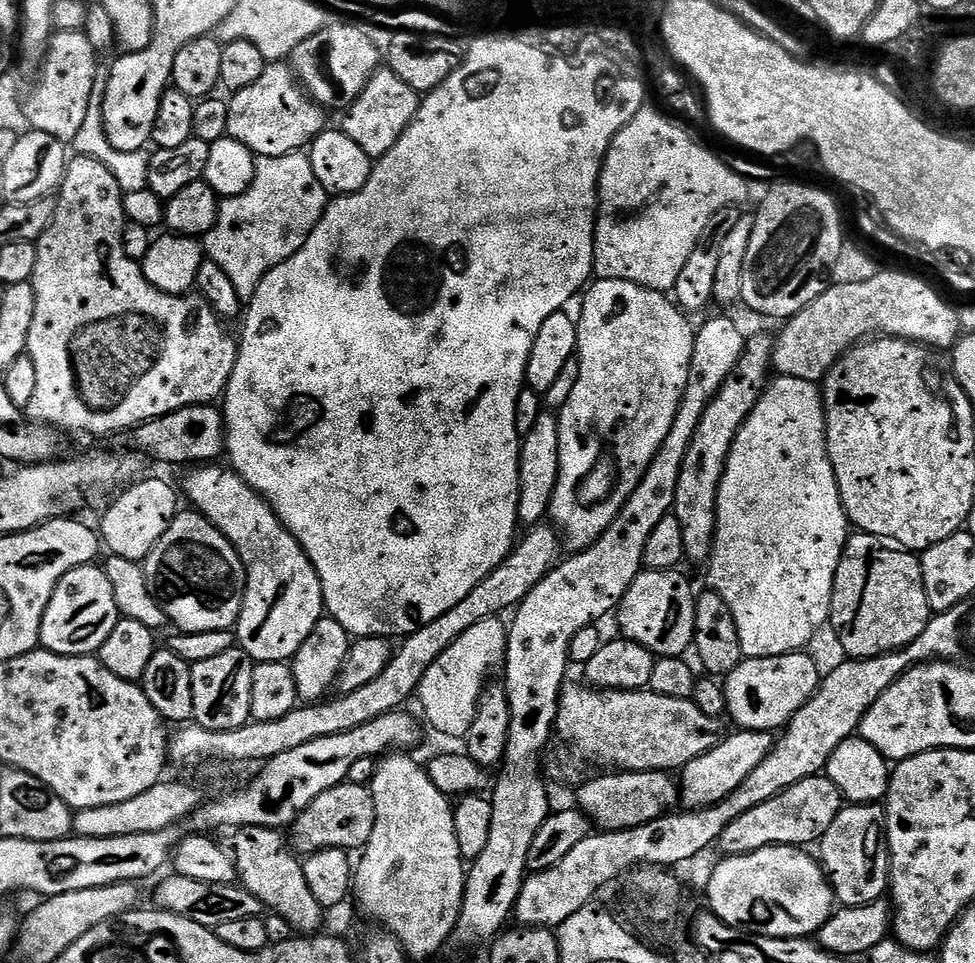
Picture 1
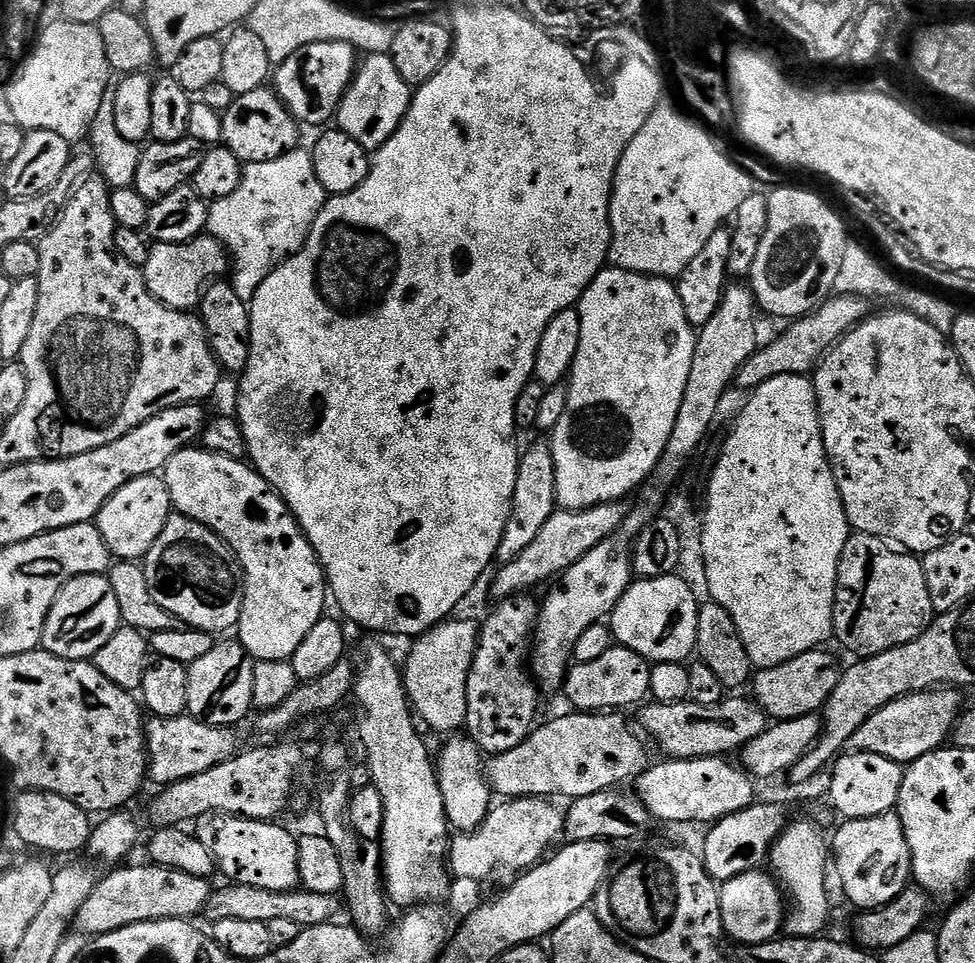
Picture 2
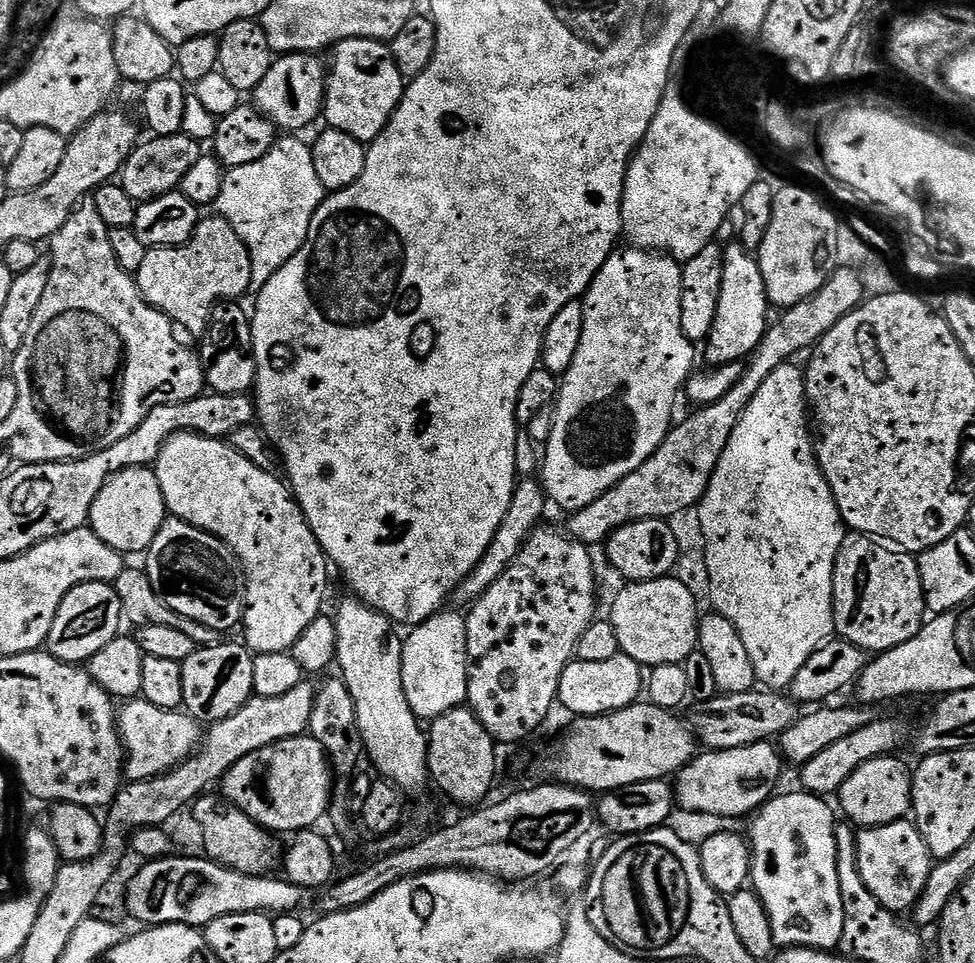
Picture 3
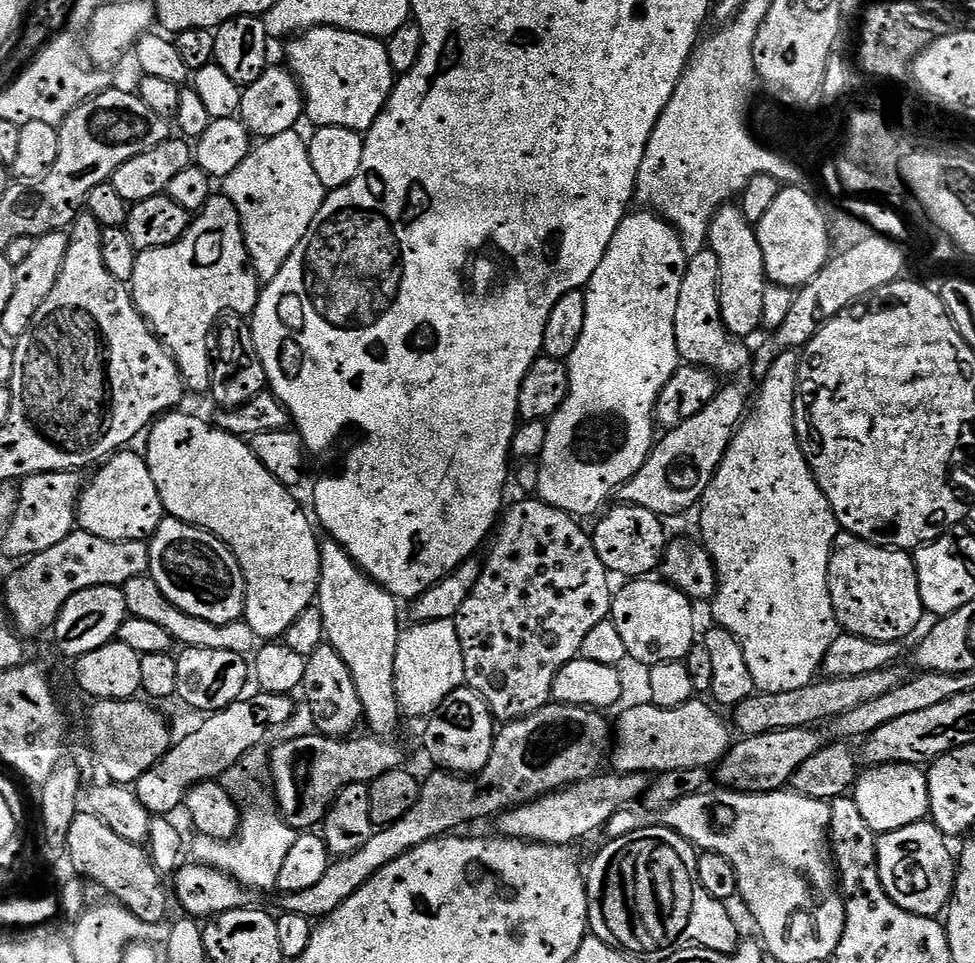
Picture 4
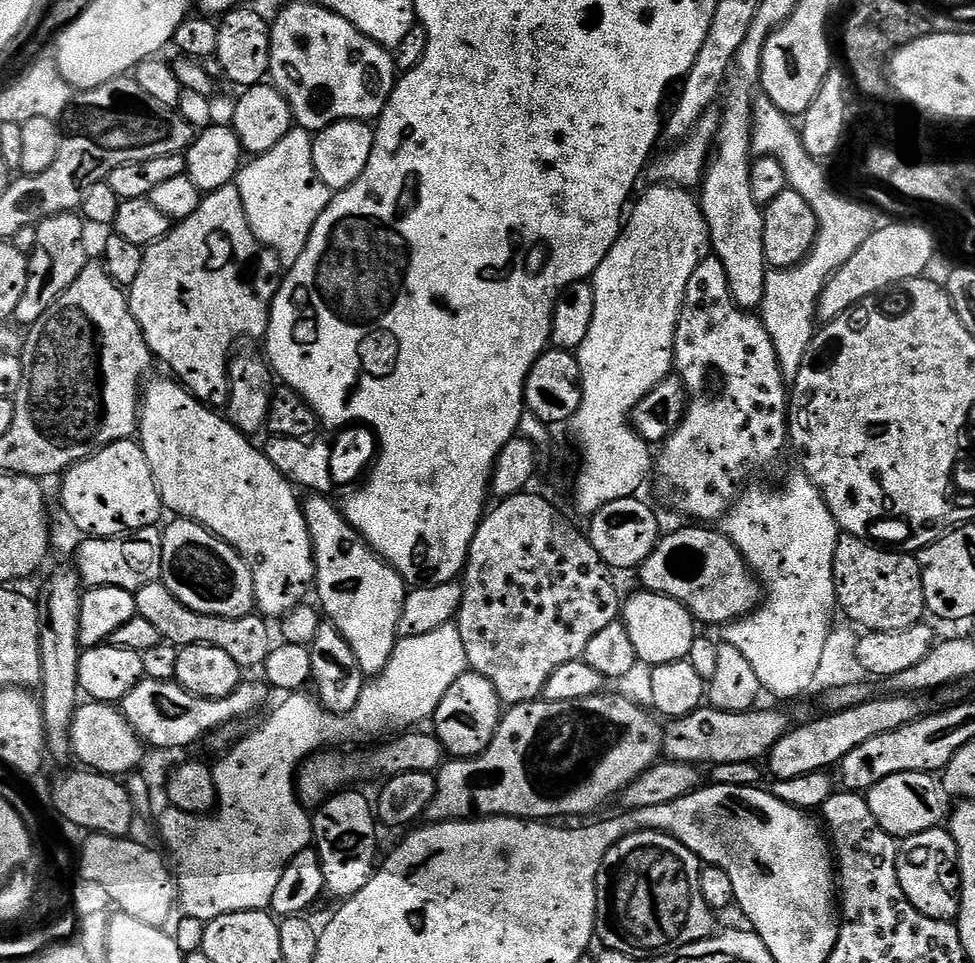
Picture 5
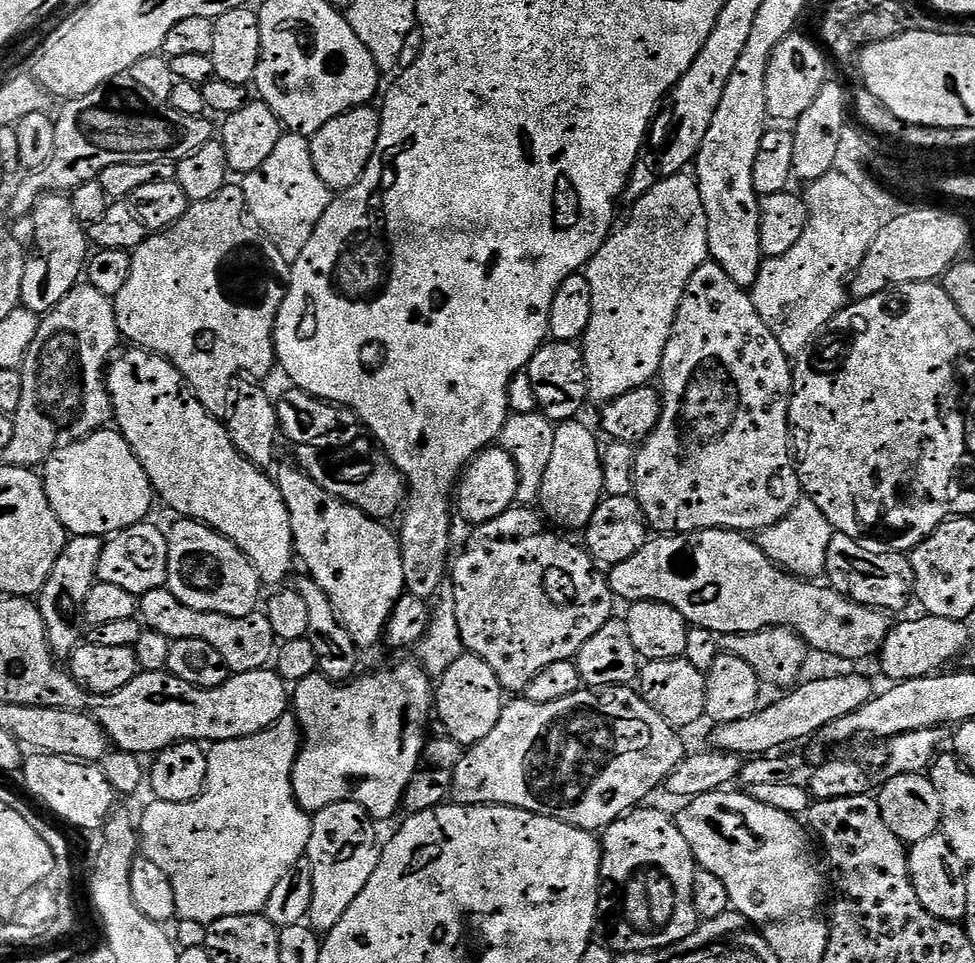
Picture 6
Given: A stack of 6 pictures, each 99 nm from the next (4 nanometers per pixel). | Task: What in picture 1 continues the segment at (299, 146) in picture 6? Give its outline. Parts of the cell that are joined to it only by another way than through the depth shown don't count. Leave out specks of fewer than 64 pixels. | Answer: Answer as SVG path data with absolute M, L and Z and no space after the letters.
M303 151L291 152L285 156L261 156L256 162L254 182L250 182L248 189L237 196L221 199L218 218L212 229L202 237L205 257L222 266L223 272L230 277L234 290L238 290L241 302L250 301L265 274L274 270L274 266L286 262L306 242L308 233L314 230L329 203L330 193L324 189L322 182L318 182L314 166Z

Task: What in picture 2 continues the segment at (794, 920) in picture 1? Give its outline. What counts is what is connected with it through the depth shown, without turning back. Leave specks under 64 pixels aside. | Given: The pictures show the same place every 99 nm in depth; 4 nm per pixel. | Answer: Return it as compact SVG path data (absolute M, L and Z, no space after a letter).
M753 870L723 881L720 889L720 909L722 910L724 932L742 946L752 947L775 939L783 929L786 908L783 891L775 879L762 870Z

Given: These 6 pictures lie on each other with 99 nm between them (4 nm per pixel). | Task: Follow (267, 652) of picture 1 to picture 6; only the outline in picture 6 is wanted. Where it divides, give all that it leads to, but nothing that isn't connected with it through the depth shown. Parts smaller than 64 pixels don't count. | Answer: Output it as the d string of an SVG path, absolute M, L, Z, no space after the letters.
M143 350L128 351L132 352L117 355L111 361L106 373L108 392L112 396L115 427L142 462L153 493L159 499L161 496L177 512L177 517L198 520L232 540L238 550L248 555L265 585L283 585L283 580L292 572L292 560L297 559L297 554L290 510L286 510L279 483L236 449L227 427L204 409L185 382L184 375L166 357Z

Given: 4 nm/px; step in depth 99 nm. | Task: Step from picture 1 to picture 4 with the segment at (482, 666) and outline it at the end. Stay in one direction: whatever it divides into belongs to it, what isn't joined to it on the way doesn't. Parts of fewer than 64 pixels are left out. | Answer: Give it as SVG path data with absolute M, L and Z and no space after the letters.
M439 620L425 624L413 623L400 634L396 667L396 693L400 711L405 717L431 717L432 713L447 700L450 693L465 687L464 651L458 642L455 620Z

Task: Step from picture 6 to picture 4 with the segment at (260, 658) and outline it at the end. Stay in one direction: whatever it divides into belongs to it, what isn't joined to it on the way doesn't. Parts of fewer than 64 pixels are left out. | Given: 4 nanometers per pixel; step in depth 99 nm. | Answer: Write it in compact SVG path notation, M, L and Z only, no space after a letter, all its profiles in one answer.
M145 574L138 578L130 578L130 582L126 582L122 587L129 617L146 618L146 622L155 622L172 635L172 639L177 645L184 648L230 650L234 654L248 658L259 649L262 643L260 636L254 634L254 630L250 630L250 626L243 618L229 624L215 624L206 622L206 618L194 618L190 614L186 614L186 610L174 606L174 602L170 602L166 598L166 594L162 594L162 590L158 590L158 582L154 582L151 575Z

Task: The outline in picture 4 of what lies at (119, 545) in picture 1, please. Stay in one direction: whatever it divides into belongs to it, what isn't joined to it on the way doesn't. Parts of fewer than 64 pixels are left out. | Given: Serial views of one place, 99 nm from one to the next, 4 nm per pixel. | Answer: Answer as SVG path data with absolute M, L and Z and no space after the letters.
M121 450L100 470L89 484L87 481L80 497L79 527L107 540L147 541L166 519L164 503L158 494L158 486L154 486L147 459L143 455L135 456L132 450Z

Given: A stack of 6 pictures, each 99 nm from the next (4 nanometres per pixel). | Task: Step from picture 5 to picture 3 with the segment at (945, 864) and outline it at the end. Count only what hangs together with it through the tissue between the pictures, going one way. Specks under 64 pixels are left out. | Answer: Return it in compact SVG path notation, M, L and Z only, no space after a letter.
M911 819L895 820L882 826L860 828L856 838L858 870L866 890L886 906L886 910L897 914L915 909L918 898L926 886L934 867L934 858L926 846L924 836L916 829Z

